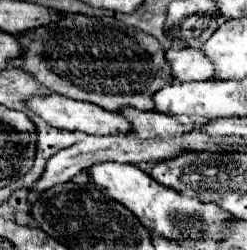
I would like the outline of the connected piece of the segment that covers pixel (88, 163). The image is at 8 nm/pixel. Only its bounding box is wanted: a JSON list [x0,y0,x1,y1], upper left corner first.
[33,137,185,193]

